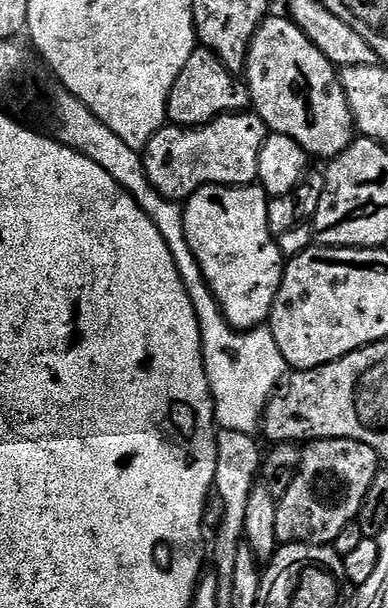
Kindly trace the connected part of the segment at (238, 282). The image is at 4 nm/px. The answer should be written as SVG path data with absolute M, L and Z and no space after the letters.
M257 183L244 187L239 185L204 185L199 191L192 193L183 205L185 211L185 238L187 239L187 243L191 247L195 259L199 263L199 267L203 271L205 282L209 285L209 290L213 292L213 297L217 301L217 306L221 308L221 314L225 316L225 321L234 329L234 331L260 329L268 322L275 299L279 295L281 280L285 274L286 262L283 260L281 249L278 245L278 238L271 231L271 227L269 226L270 200L269 194Z

